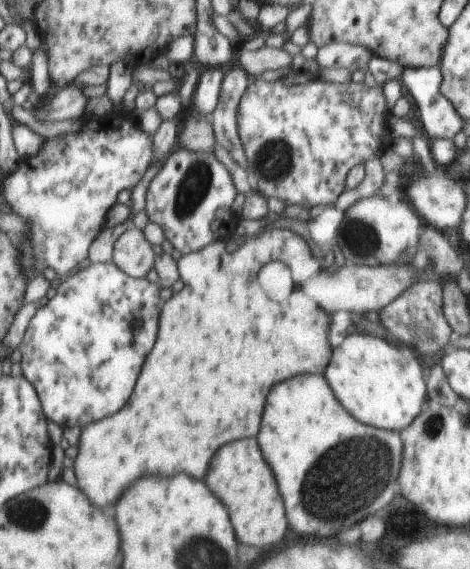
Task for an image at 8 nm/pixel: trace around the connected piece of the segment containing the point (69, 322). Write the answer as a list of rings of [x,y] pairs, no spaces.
[[[110,259],[87,263],[62,279],[52,295],[40,305],[20,344],[22,375],[37,387],[46,416],[61,428],[81,428],[120,412],[138,382],[146,354],[156,336],[158,288],[146,277],[134,278]]]

